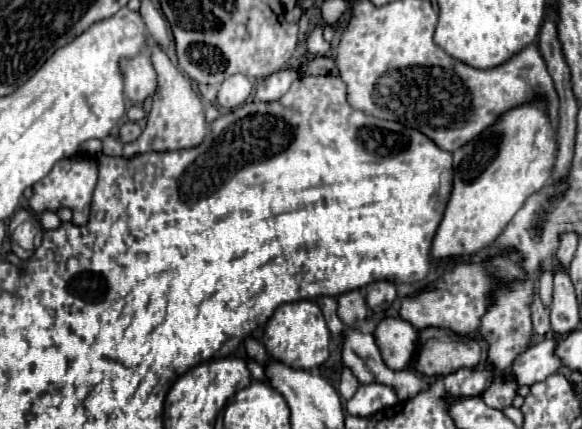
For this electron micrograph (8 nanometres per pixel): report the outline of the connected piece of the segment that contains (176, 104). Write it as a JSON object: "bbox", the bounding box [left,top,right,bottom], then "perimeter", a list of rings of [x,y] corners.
{"bbox":[102,40,208,156],"perimeter":[[[148,40],[148,50],[150,50],[152,66],[158,74],[158,88],[154,92],[154,104],[152,104],[152,110],[148,114],[146,128],[140,134],[140,138],[130,142],[130,144],[122,144],[120,140],[116,140],[112,136],[104,138],[102,140],[104,142],[104,154],[108,154],[108,156],[134,156],[134,154],[152,152],[152,150],[162,152],[162,150],[192,148],[192,146],[198,146],[208,132],[208,124],[204,120],[204,106],[202,106],[198,94],[192,90],[190,80],[176,66],[172,66],[170,58],[156,42]]]}

